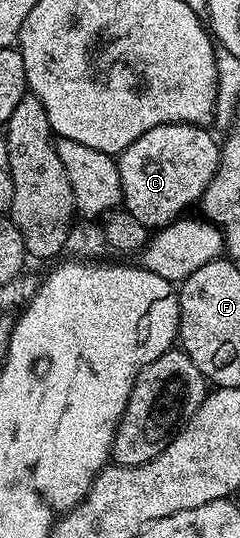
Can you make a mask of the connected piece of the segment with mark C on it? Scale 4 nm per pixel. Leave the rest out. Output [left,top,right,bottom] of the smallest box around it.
[117,122,221,228]

